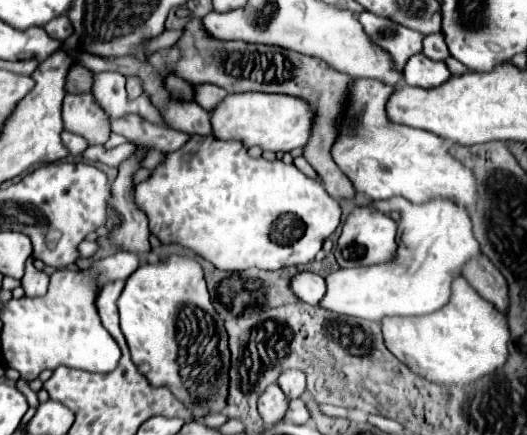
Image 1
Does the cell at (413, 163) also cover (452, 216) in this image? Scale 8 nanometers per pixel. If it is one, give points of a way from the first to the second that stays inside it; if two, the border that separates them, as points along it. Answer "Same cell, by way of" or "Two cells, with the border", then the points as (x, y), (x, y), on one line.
Two cells, with the border (407, 201), (412, 202), (412, 205), (421, 205), (430, 201), (449, 201), (452, 202), (452, 205), (460, 206), (460, 209), (465, 210)

